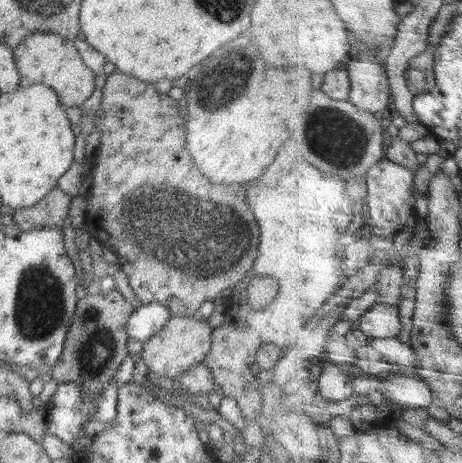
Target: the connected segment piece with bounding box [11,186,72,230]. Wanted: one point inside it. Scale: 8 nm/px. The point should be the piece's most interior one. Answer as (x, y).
(53, 208)

